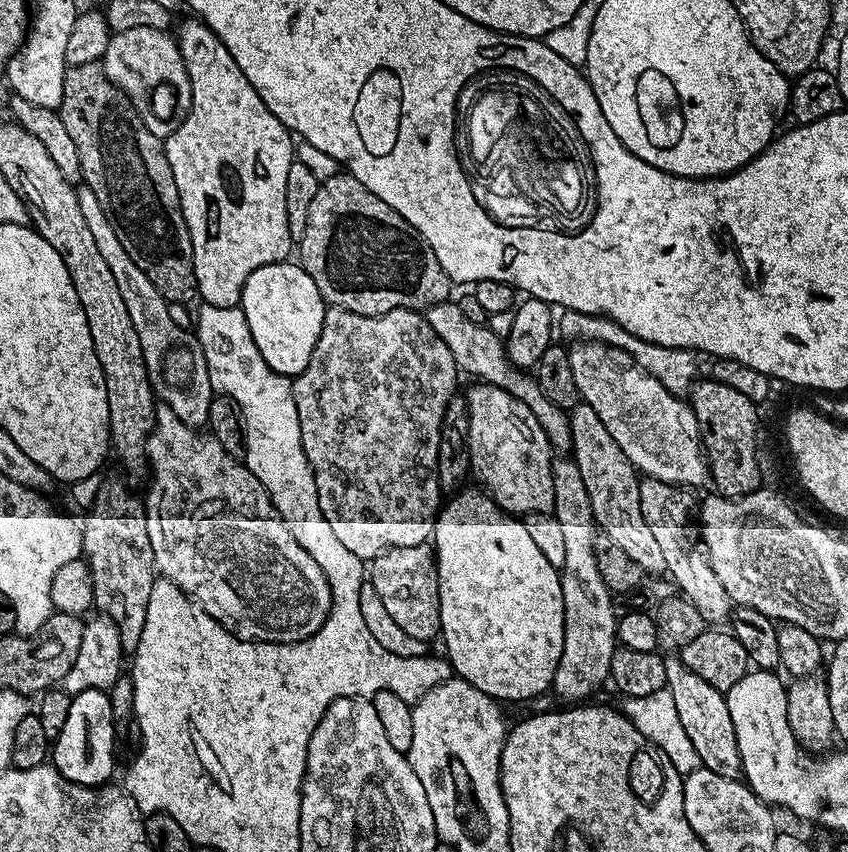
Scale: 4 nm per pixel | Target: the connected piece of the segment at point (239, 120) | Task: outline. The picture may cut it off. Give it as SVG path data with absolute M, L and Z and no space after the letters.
M191 19L182 21L180 29L178 29L178 24L174 32L175 42L180 48L182 62L186 66L190 78L192 90L190 114L182 122L182 126L178 126L178 130L174 130L174 134L170 134L164 140L164 149L166 150L166 158L170 162L170 170L174 170L174 182L178 186L178 194L180 195L180 209L186 218L186 226L190 234L192 257L194 258L194 278L196 279L196 291L199 299L210 306L235 308L242 298L246 278L250 278L250 274L254 274L254 270L258 270L267 264L287 261L289 259L288 251L291 248L293 251L294 241L288 229L288 219L286 218L286 174L290 171L294 159L294 136L293 133L289 132L288 127L268 109L266 102L262 102L258 90L254 90L254 86L250 86L246 74L242 74L242 70L238 70L238 62L234 62L230 50L226 50L224 43L204 25L203 20Z

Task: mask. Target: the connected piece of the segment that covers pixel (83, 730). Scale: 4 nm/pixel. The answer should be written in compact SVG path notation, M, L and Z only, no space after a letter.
M82 690L75 693L70 702L70 715L66 718L66 723L63 724L58 738L50 748L52 767L58 770L58 774L62 774L62 778L75 784L90 786L91 788L107 785L111 781L108 779L111 778L112 771L116 768L116 720L118 721L118 716L114 711L114 700L108 692Z

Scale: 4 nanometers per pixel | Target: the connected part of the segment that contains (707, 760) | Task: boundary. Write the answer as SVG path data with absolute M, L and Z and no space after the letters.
M665 655L664 665L667 690L674 694L674 707L678 709L678 718L682 718L682 727L690 737L690 742L694 742L694 750L698 750L701 765L714 770L714 774L722 774L722 778L741 779L744 757L736 741L727 695L714 690L710 682L702 682L702 678L694 674L694 670L690 670L681 662L679 655Z

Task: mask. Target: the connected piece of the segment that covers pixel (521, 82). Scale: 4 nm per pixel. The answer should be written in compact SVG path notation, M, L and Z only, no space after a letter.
M488 64L484 68L476 68L472 76L456 88L456 100L452 100L452 157L456 159L456 168L460 168L460 176L464 176L464 184L468 184L468 193L476 203L476 208L484 212L484 220L500 228L503 232L548 232L548 236L564 236L564 240L576 240L576 236L584 236L592 224L596 224L596 216L600 216L600 168L596 165L596 152L592 152L592 144L588 144L588 136L580 132L580 120L564 108L563 102L553 94L536 76L524 72L524 68L512 68L504 64Z

